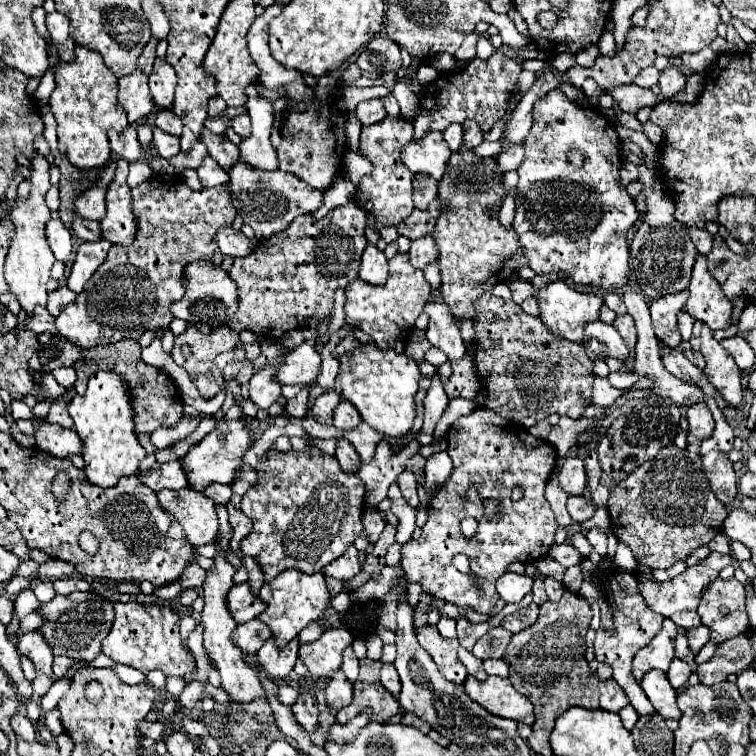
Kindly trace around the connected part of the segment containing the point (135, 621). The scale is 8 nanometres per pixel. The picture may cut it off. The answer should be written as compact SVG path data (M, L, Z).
M136 601L114 603L116 619L112 631L102 643L102 653L114 663L124 663L136 667L142 673L160 669L164 675L184 677L196 671L196 661L188 647L180 639L180 613L168 605L142 605Z

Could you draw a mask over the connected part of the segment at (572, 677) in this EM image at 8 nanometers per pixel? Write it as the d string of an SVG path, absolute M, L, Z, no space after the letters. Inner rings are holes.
M564 593L562 599L558 603L544 603L540 607L540 615L538 621L534 625L530 625L528 629L512 635L506 653L502 659L506 659L508 667L510 667L510 683L512 687L526 695L530 699L530 703L534 705L534 713L536 713L536 721L532 725L532 735L528 737L528 745L534 753L540 755L552 755L552 747L550 747L550 733L554 729L554 721L556 717L560 717L566 709L574 707L574 705L582 705L588 709L598 709L600 707L600 691L598 691L598 677L594 673L590 673L588 663L586 663L586 629L588 623L592 619L592 611L588 607L588 603L582 597L576 597L572 593Z

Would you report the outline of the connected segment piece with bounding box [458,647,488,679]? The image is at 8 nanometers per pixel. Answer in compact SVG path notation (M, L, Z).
M464 647L458 649L458 659L460 659L462 665L466 667L466 671L468 671L470 675L474 675L476 679L486 679L486 677L488 677L486 671L484 671L484 667L482 667L482 659L474 657L474 655L472 655L470 651L466 651Z

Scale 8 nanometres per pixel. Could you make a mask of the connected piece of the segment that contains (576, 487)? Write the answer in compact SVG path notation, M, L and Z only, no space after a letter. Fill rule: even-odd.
M568 457L558 473L560 485L568 495L580 495L586 487L586 473L584 473L584 461L580 457Z

